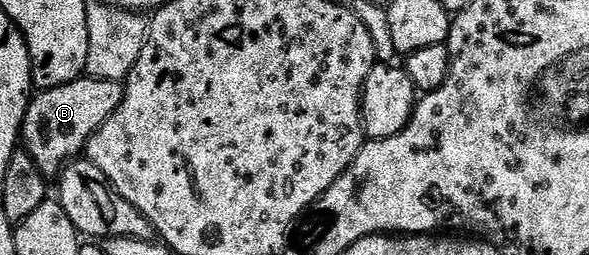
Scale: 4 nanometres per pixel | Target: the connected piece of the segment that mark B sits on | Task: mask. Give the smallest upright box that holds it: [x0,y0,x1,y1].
[23,75,125,179]

